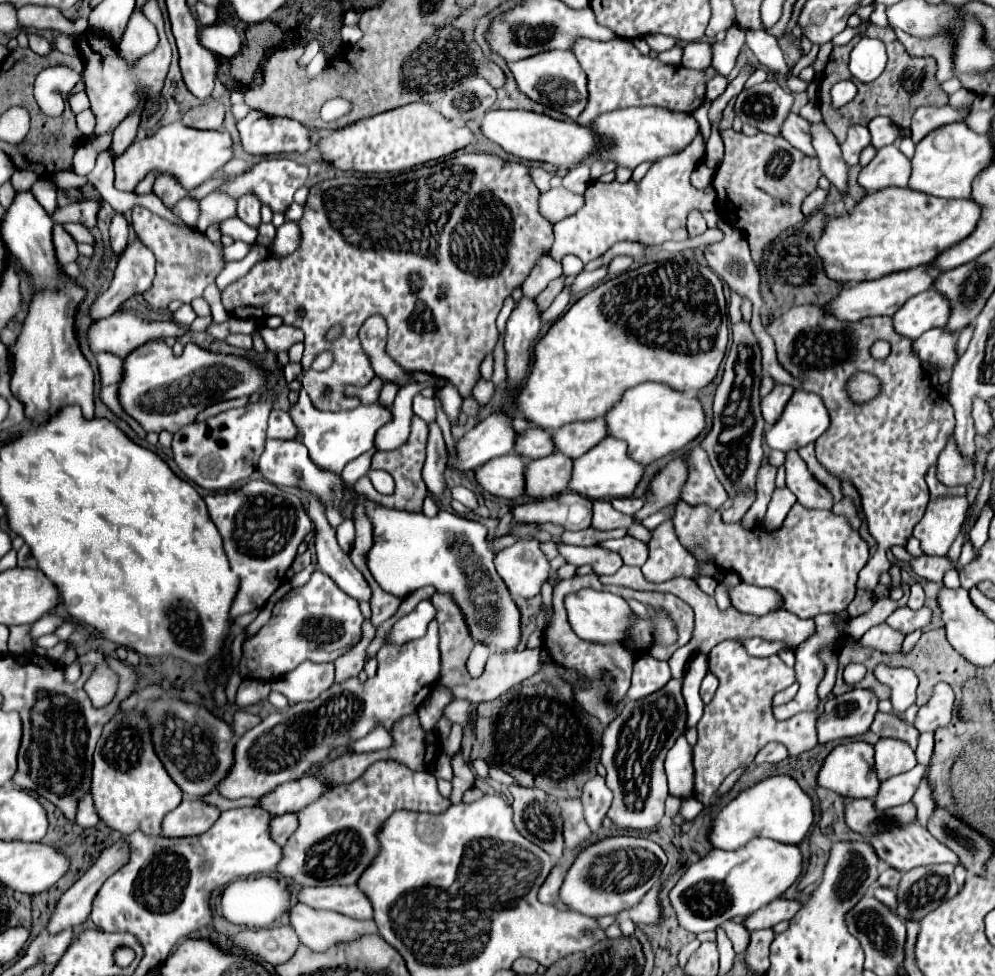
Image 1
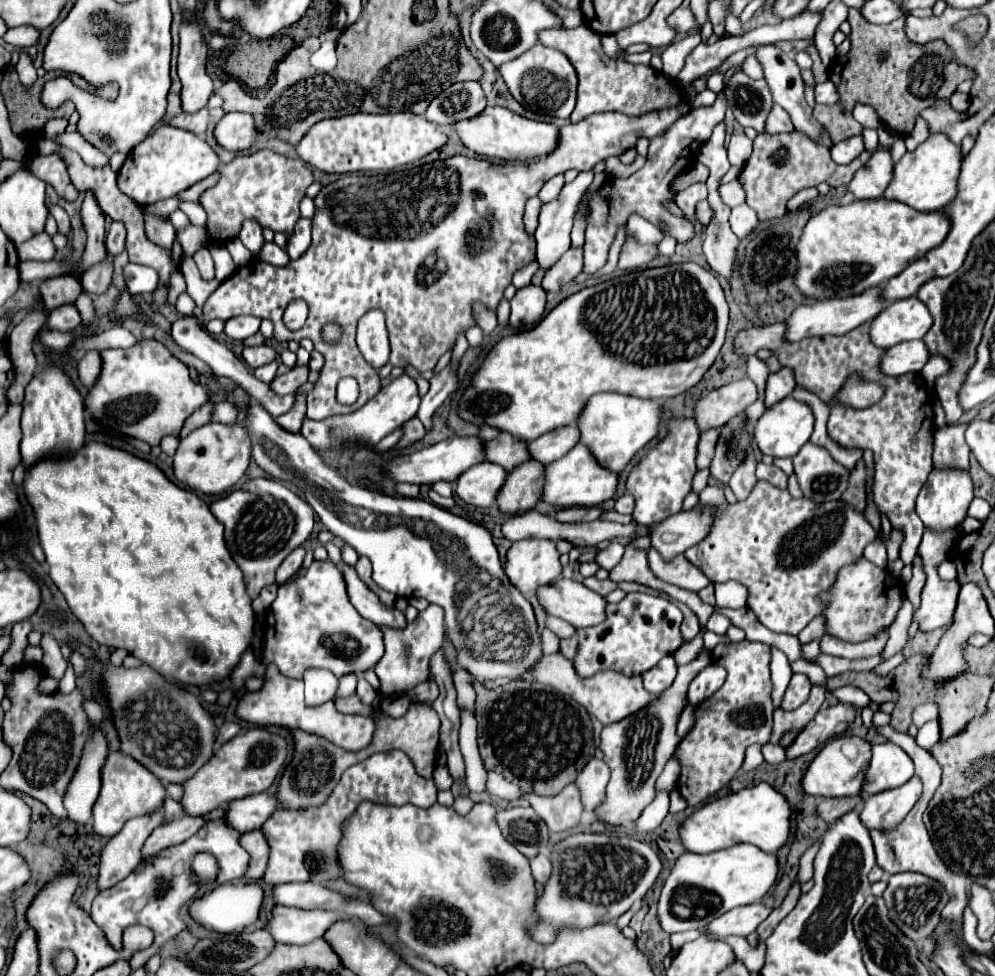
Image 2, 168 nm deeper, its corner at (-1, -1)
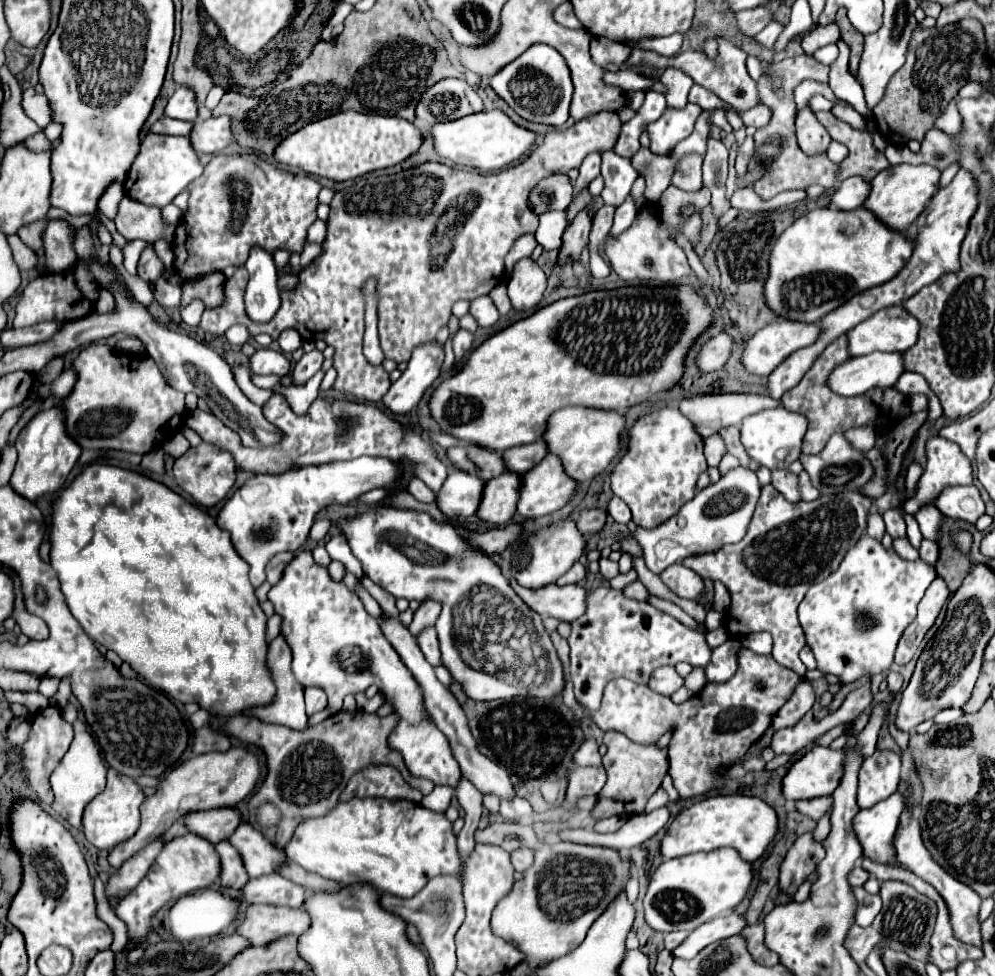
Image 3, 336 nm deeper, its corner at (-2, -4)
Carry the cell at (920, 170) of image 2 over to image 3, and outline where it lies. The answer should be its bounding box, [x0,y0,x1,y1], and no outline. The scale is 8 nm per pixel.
[863,164,941,232]

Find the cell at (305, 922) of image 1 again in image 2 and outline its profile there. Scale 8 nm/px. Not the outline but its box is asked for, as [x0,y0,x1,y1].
[266,905,342,945]

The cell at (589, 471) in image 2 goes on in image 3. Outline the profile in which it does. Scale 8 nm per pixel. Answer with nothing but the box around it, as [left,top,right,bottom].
[515,454,577,518]

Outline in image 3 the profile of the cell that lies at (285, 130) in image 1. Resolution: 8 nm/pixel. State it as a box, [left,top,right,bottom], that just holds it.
[189,116,233,154]

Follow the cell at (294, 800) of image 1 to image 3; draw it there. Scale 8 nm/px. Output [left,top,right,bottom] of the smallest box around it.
[183,808,241,844]

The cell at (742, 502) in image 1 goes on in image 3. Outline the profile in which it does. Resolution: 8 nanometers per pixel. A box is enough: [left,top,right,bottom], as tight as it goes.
[719,426,751,466]

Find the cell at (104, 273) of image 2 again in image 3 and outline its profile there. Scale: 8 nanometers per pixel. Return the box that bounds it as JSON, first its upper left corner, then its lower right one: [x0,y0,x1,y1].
[95,292,115,314]

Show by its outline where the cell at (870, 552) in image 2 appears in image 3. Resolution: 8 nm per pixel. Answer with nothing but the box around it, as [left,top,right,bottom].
[867,514,885,538]

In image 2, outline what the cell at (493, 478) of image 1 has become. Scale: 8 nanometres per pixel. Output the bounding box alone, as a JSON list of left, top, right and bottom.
[456,463,508,507]

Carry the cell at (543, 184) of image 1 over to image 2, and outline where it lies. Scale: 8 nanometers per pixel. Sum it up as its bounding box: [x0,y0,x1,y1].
[538,175,564,201]

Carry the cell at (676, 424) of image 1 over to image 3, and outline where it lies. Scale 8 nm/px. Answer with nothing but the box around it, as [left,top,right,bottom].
[543,406,625,484]

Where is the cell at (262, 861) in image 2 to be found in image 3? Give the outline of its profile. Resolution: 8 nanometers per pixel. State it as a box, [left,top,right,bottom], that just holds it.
[215,842,247,890]

